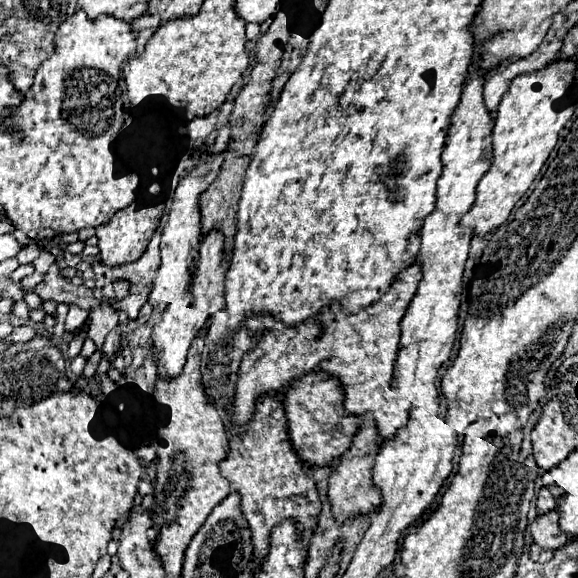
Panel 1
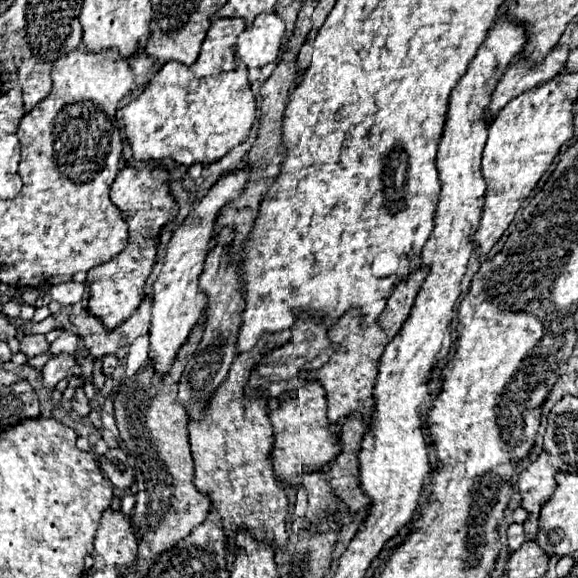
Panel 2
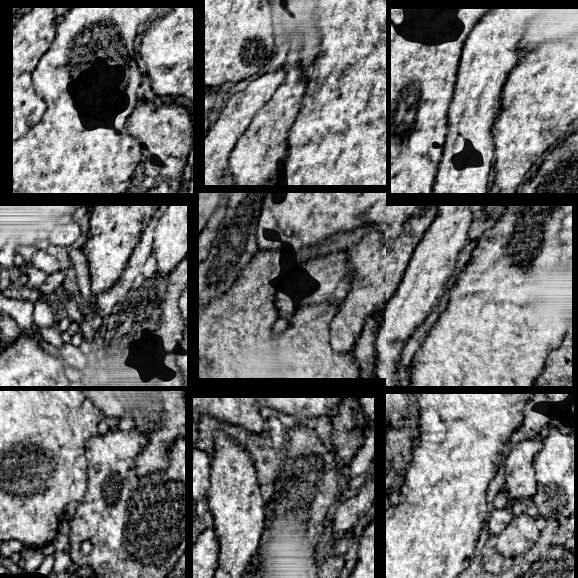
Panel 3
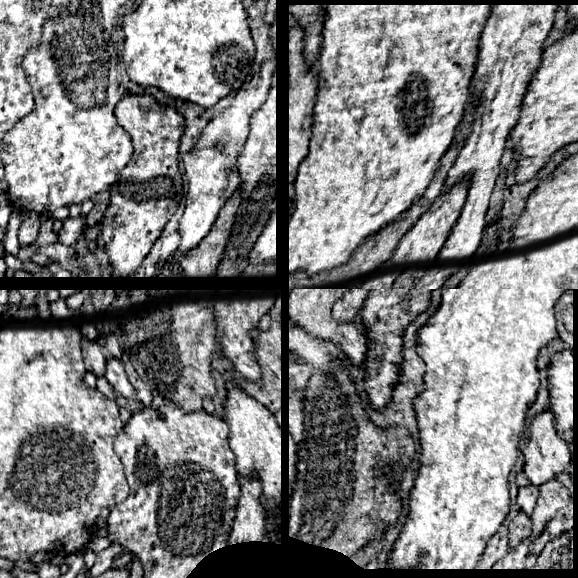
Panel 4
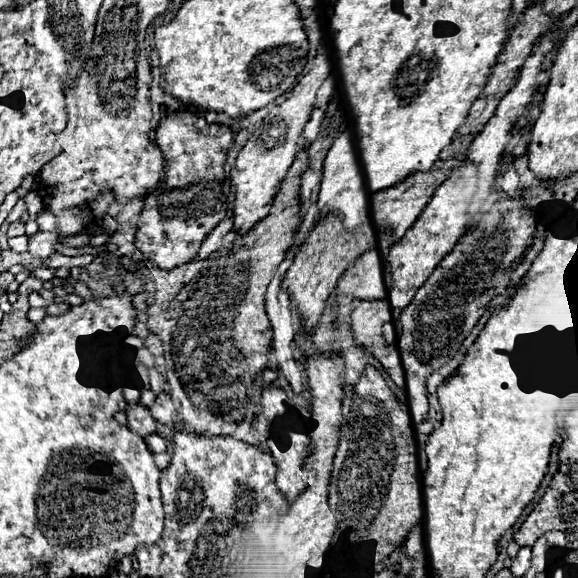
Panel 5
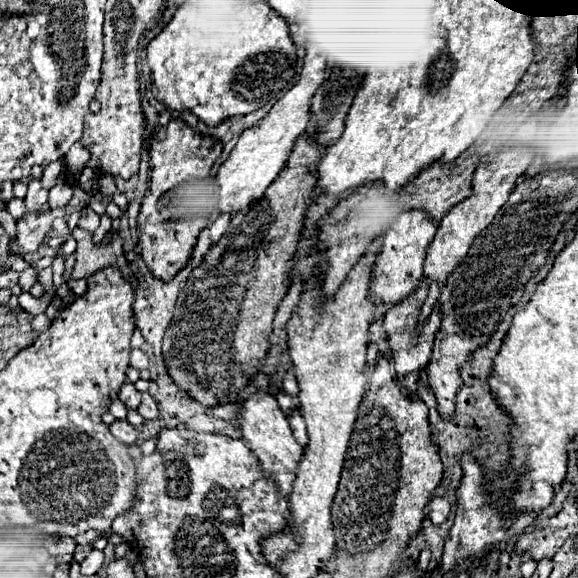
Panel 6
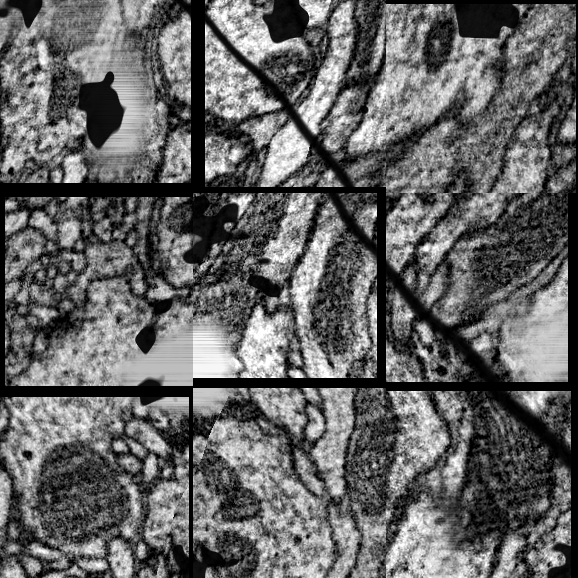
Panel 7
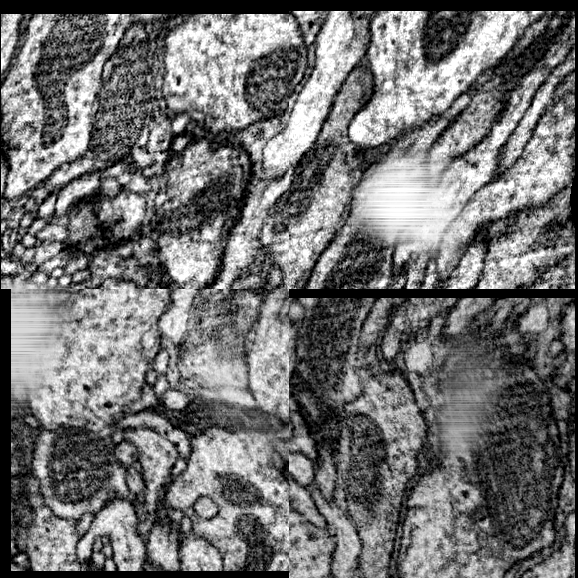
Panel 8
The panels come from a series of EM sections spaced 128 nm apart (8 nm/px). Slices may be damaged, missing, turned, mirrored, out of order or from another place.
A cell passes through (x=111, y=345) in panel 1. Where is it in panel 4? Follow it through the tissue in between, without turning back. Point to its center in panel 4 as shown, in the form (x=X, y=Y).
(x=92, y=352)

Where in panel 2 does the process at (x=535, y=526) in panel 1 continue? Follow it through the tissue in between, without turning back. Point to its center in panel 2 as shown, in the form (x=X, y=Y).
(x=530, y=562)

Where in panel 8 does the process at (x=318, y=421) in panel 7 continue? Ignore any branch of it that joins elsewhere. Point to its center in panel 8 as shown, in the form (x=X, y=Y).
(x=297, y=465)

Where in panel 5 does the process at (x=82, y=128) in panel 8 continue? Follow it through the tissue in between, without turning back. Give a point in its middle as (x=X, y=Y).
(x=37, y=47)

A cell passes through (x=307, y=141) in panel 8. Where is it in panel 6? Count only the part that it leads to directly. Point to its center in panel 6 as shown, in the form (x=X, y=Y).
(x=253, y=166)

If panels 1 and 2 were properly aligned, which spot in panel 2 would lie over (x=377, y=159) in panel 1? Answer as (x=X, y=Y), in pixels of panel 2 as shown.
(x=371, y=184)

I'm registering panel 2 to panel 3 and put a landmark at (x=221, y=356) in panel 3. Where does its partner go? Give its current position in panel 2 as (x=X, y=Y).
(x=224, y=433)

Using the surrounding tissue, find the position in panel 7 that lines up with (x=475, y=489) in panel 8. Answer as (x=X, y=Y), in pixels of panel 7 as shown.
(x=486, y=466)

